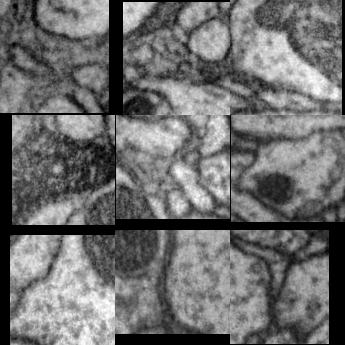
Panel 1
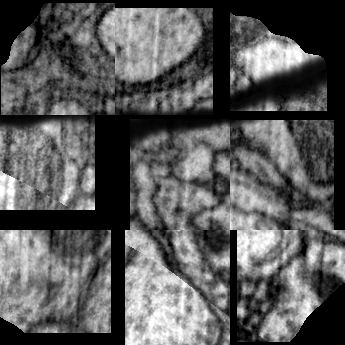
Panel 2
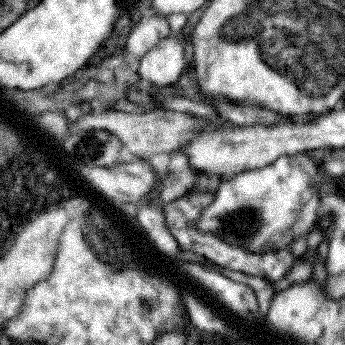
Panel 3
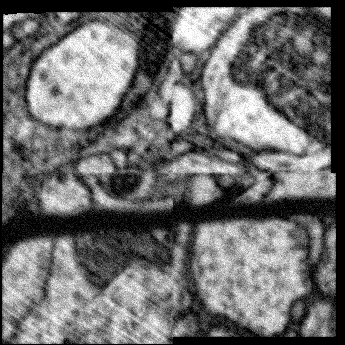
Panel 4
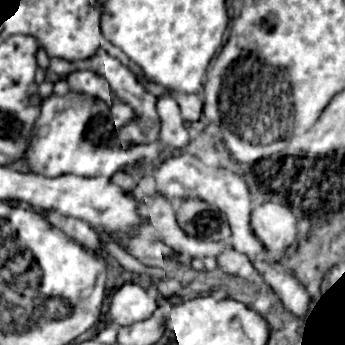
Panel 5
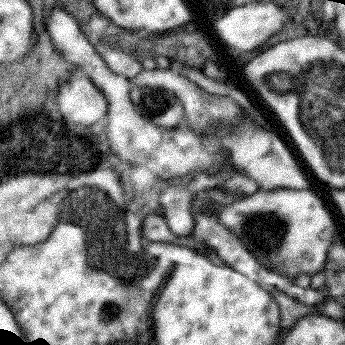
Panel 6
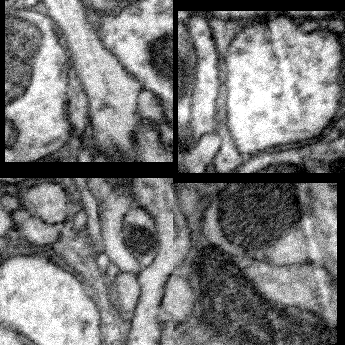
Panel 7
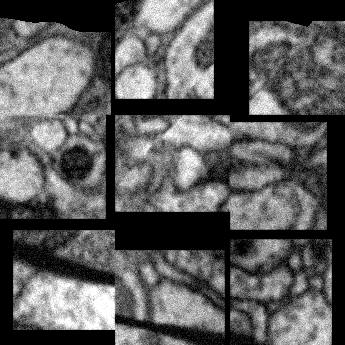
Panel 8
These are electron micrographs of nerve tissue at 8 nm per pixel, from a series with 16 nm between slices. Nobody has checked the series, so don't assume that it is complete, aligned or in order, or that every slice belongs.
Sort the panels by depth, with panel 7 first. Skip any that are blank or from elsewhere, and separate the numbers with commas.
7, 6, 5, 3, 1, 2, 4, 8

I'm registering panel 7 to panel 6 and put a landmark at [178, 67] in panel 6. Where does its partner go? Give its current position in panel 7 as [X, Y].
[97, 245]

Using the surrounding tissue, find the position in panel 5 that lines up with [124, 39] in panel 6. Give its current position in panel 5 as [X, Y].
[234, 289]

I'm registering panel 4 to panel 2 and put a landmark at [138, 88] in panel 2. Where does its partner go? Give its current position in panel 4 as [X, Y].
[106, 125]

